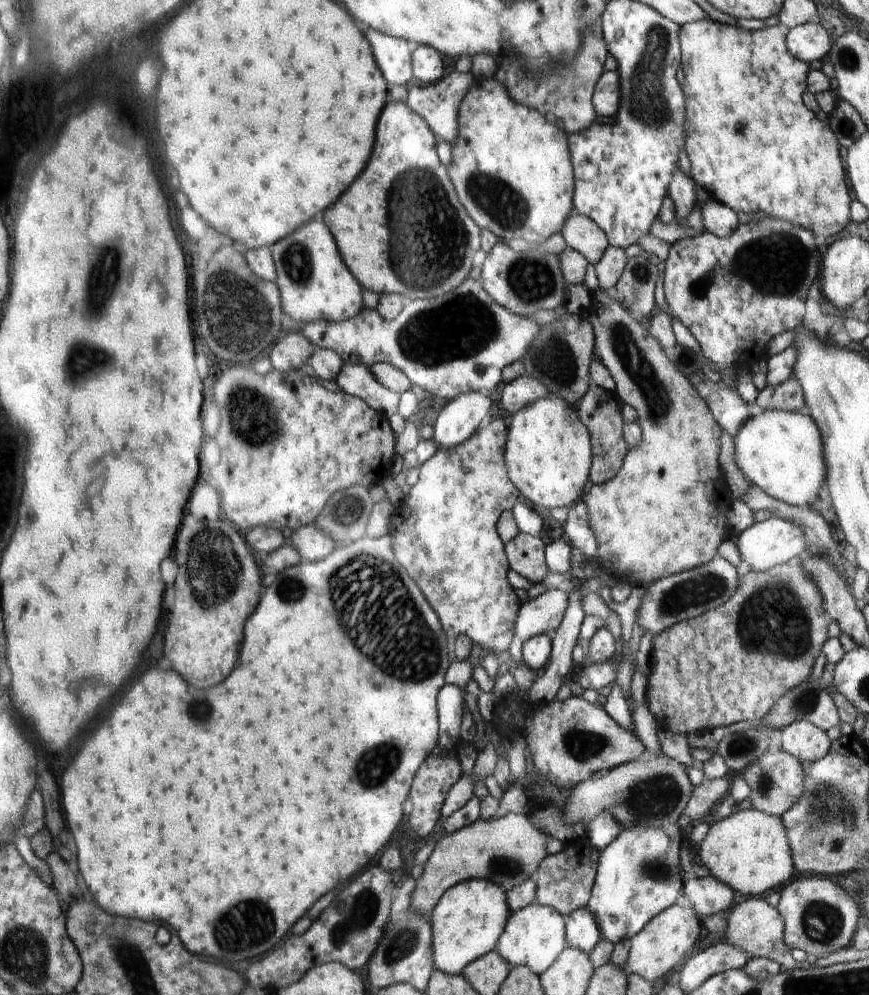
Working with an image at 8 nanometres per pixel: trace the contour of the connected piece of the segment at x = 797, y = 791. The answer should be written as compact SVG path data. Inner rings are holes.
M767 750L739 774L750 786L752 808L769 815L781 817L794 803L797 803L804 792L804 773L801 762L781 750Z

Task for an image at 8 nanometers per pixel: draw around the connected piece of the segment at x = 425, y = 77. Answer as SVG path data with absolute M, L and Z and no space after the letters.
M419 45L411 53L411 69L414 83L422 85L436 83L444 74L442 56L434 50L434 47Z

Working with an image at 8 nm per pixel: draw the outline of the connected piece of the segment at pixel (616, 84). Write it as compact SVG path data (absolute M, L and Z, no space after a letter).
M606 71L600 75L593 92L593 107L600 118L612 118L618 112L620 102L620 75Z

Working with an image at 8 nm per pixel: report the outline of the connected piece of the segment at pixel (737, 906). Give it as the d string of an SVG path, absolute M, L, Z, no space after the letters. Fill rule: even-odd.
M742 897L733 904L731 911L728 912L727 927L724 931L722 942L731 944L734 948L744 951L747 954L748 959L764 957L768 960L777 962L781 966L782 972L790 972L794 969L800 969L802 966L806 968L805 963L795 961L792 958L791 949L785 944L783 939L783 930L784 921L776 907L770 906L770 904L766 902L766 899L762 900L762 898Z

